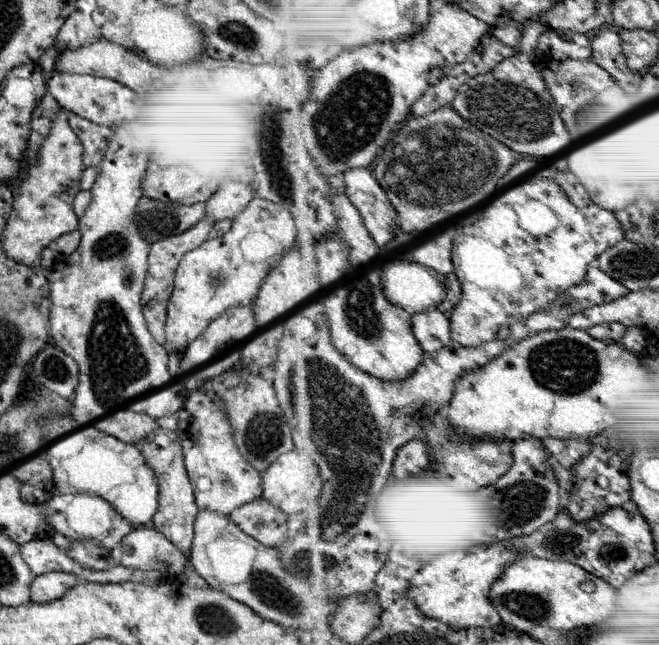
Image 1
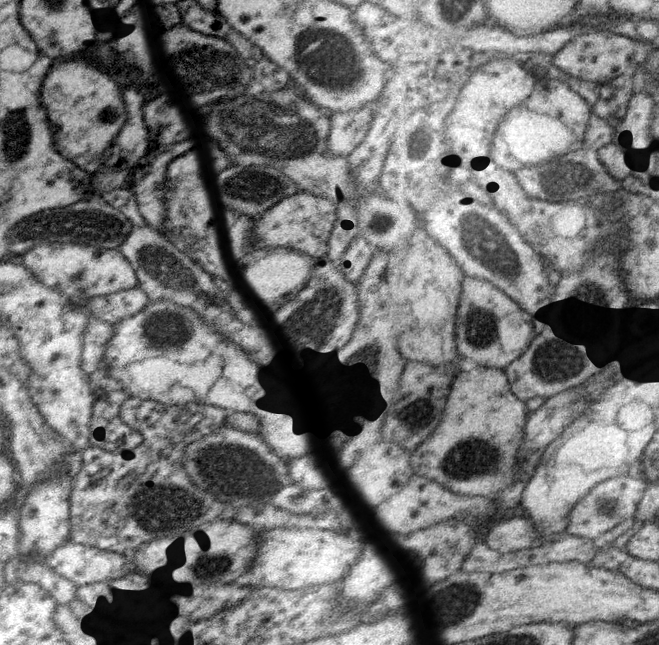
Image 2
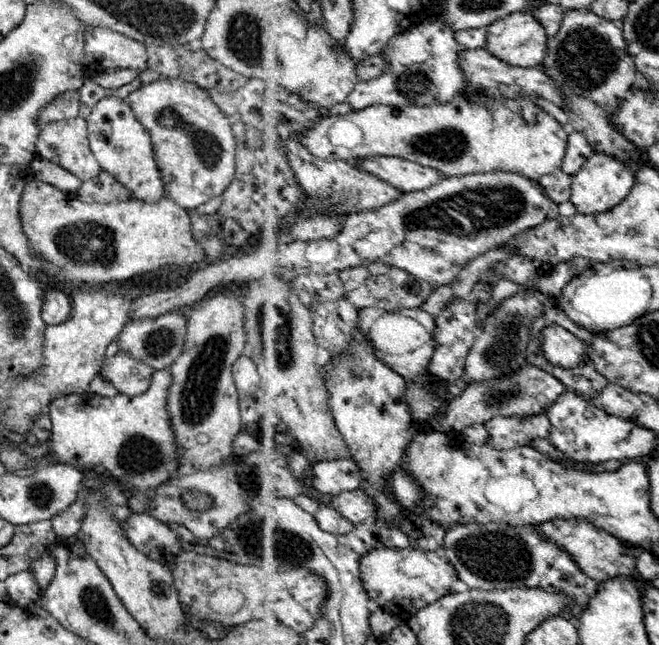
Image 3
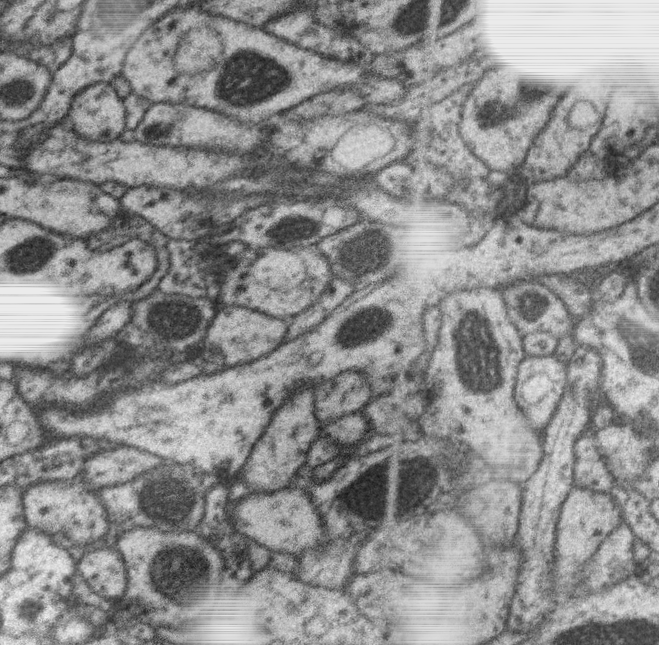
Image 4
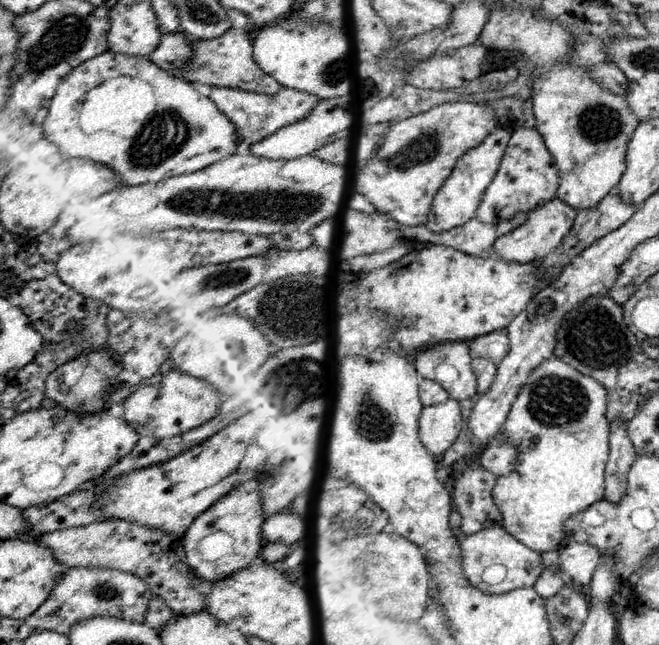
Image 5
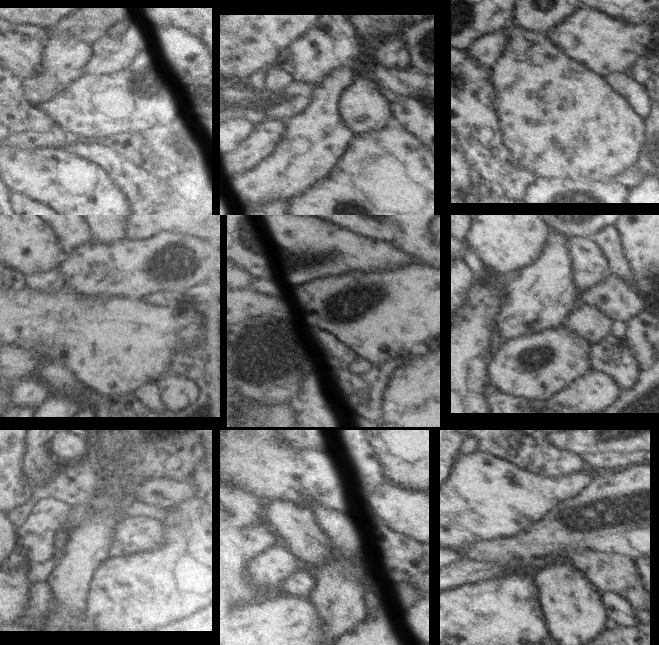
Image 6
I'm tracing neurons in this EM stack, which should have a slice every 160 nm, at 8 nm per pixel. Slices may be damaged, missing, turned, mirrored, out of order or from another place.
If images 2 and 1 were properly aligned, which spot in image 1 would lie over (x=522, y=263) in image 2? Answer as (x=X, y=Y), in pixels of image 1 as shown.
(x=182, y=306)

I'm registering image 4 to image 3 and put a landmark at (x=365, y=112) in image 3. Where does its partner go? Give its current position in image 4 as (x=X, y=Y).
(x=334, y=55)

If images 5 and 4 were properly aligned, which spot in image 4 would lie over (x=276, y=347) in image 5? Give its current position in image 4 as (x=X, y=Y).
(x=344, y=293)

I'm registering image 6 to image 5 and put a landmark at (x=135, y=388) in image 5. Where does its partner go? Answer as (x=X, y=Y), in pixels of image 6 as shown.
(x=370, y=439)

